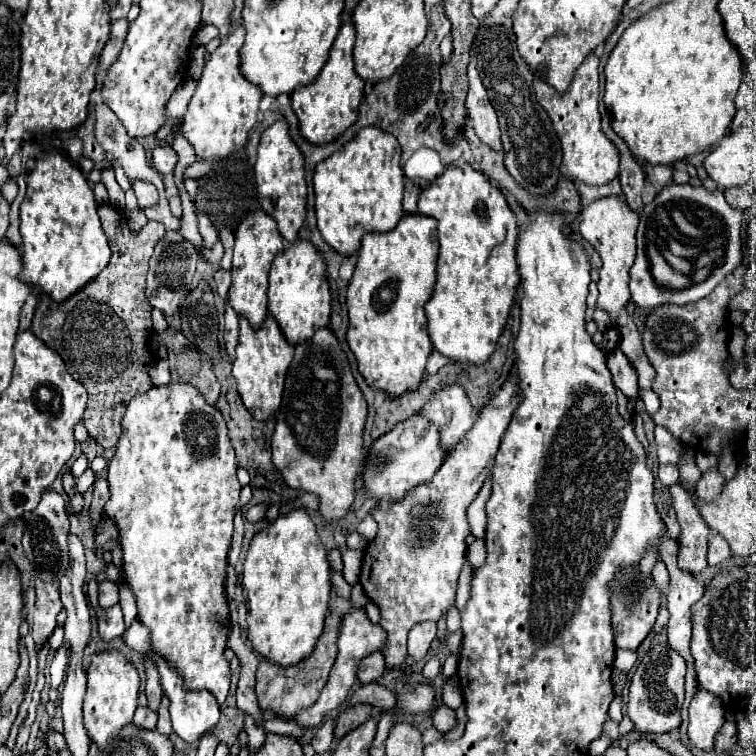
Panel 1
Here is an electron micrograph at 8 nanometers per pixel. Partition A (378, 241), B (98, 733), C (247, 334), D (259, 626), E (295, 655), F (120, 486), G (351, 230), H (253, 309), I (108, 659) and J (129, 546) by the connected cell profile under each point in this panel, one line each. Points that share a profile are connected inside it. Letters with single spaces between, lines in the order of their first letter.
A
B I
C
D E
F J
G
H

